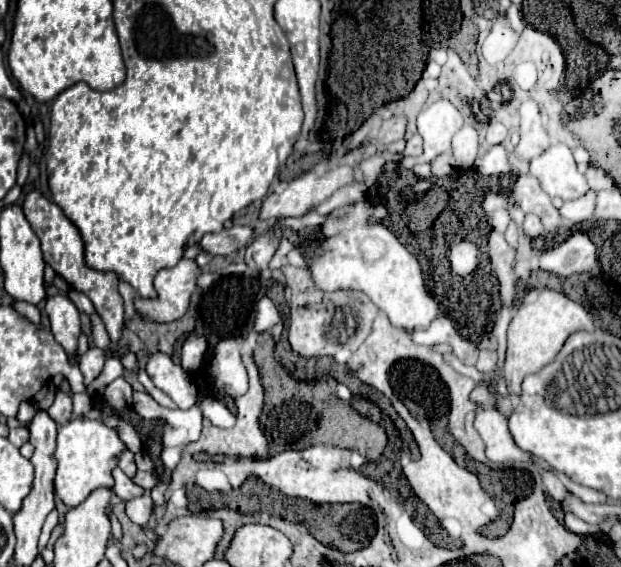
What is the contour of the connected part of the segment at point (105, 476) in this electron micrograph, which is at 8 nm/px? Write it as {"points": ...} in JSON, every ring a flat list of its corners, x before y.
{"points":[[73,419,59,427,57,433,57,473,55,473,55,497,67,507,77,507,79,497,87,497,97,487,113,487,111,469,117,465,119,453,125,449,117,431,103,425,99,419]]}

